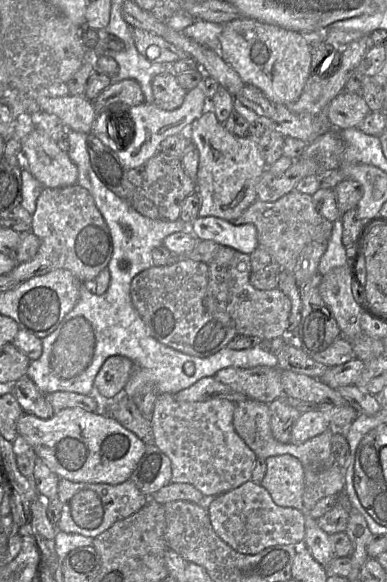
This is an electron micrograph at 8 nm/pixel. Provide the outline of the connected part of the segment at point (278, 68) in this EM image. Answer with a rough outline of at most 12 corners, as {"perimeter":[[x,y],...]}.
{"perimeter":[[249,18],[223,25],[220,55],[278,104],[312,74],[303,34]]}

